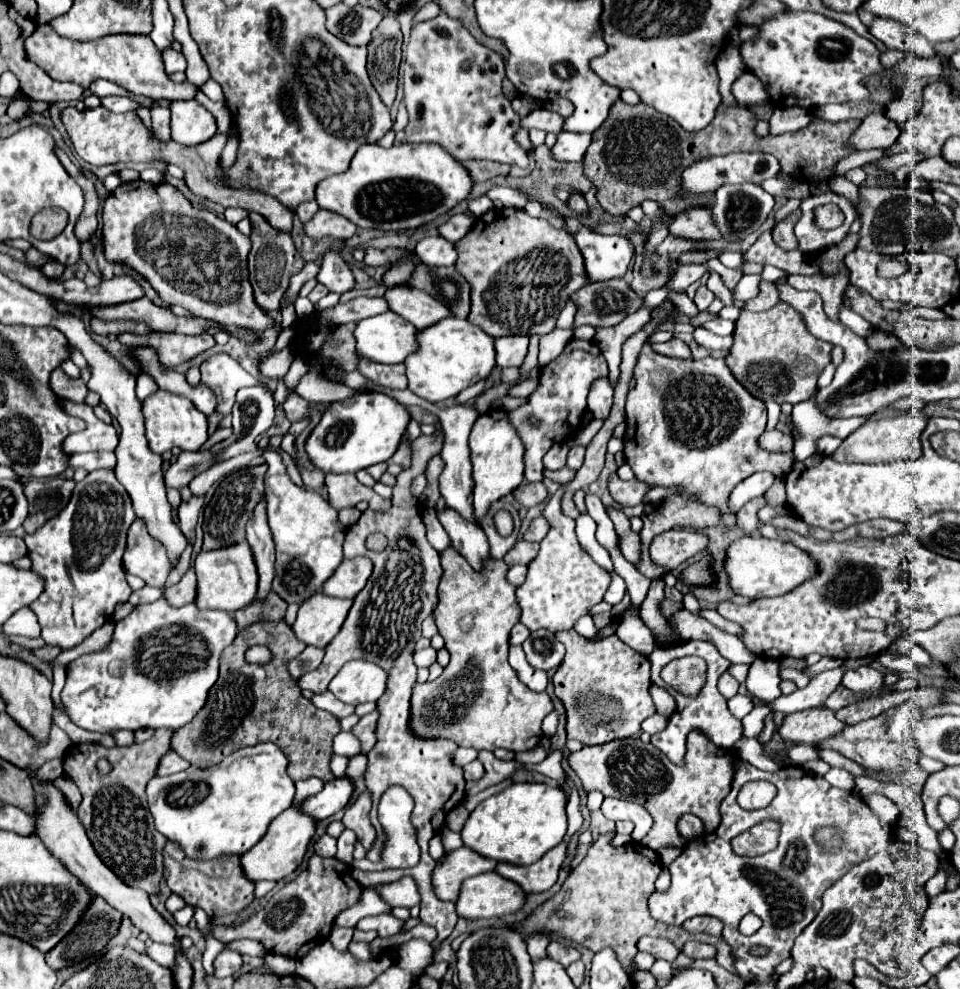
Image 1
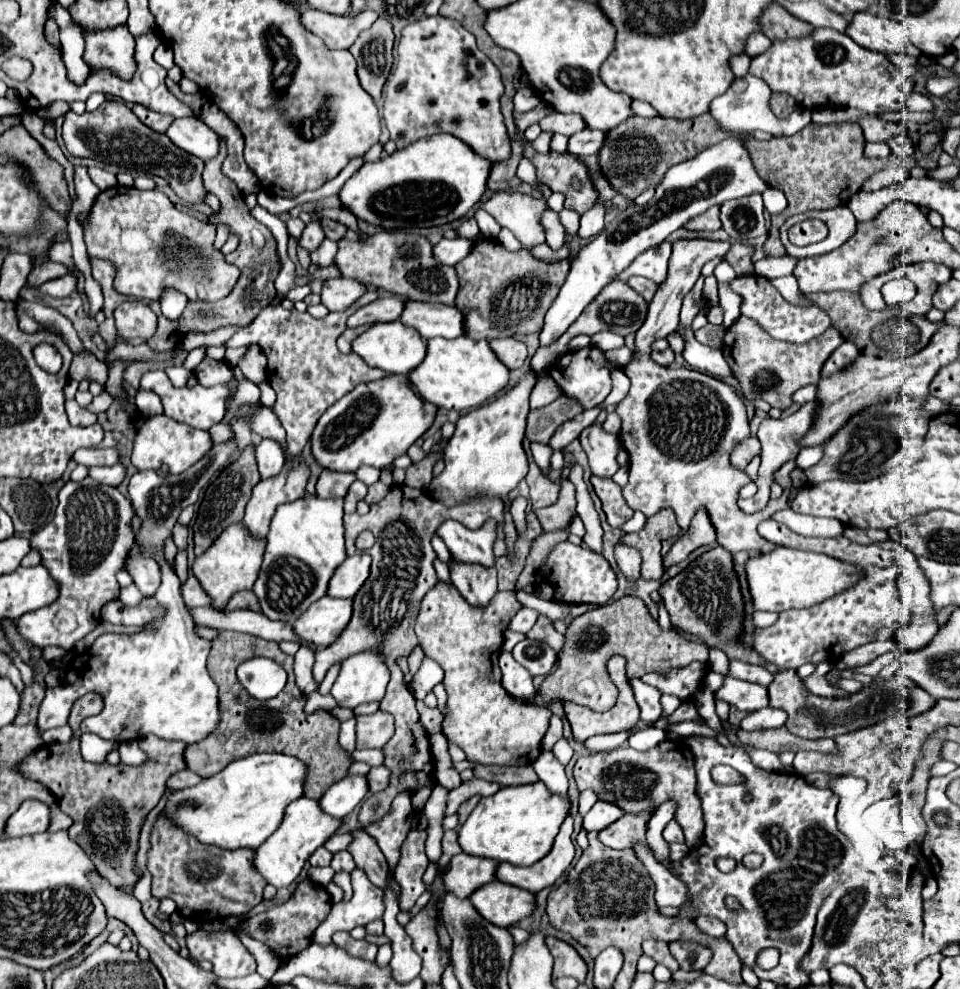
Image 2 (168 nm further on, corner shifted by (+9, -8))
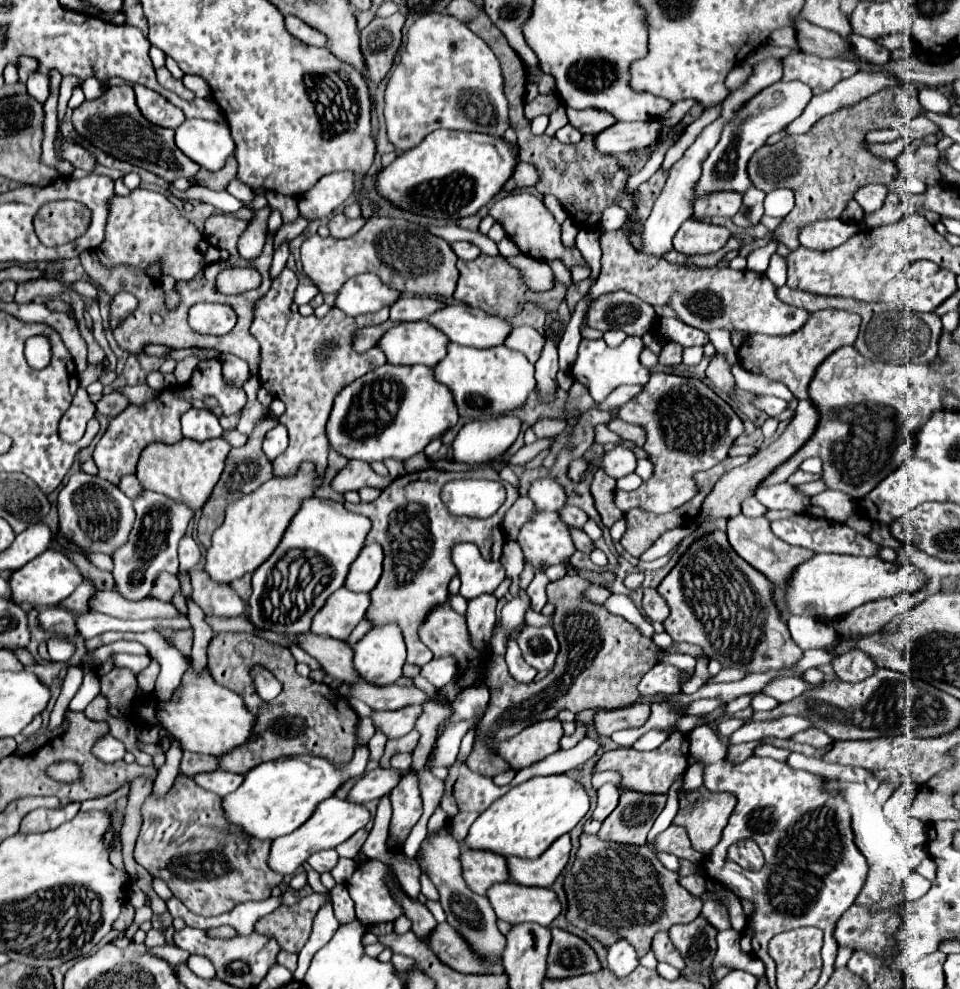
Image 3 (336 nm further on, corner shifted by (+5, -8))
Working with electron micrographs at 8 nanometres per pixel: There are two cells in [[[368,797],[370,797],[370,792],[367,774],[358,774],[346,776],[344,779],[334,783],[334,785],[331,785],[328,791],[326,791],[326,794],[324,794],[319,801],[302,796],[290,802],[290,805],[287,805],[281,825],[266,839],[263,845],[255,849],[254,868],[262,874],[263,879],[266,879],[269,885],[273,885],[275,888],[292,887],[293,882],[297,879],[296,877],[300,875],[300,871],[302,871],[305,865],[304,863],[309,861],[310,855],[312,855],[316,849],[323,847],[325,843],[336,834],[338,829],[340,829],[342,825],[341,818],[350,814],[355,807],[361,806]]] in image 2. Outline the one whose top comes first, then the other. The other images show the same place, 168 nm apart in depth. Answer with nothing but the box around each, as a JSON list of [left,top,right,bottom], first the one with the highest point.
[[319,774,370,818],[254,797,342,888]]

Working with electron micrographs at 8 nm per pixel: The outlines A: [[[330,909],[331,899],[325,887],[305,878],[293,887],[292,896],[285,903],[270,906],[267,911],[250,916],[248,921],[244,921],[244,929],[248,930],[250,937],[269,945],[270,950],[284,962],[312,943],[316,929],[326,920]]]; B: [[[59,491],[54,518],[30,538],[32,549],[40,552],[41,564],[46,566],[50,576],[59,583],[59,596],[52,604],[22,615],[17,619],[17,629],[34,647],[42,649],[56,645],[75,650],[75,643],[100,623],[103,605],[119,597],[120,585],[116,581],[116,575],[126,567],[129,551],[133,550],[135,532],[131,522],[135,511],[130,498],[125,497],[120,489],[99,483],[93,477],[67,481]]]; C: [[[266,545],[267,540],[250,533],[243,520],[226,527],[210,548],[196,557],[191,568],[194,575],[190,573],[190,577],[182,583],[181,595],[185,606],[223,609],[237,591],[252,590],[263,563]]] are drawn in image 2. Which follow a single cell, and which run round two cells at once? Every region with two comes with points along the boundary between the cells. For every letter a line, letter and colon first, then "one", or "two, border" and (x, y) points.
A: one
B: one
C: two, border (194, 575), (203, 590), (210, 597), (211, 605)

